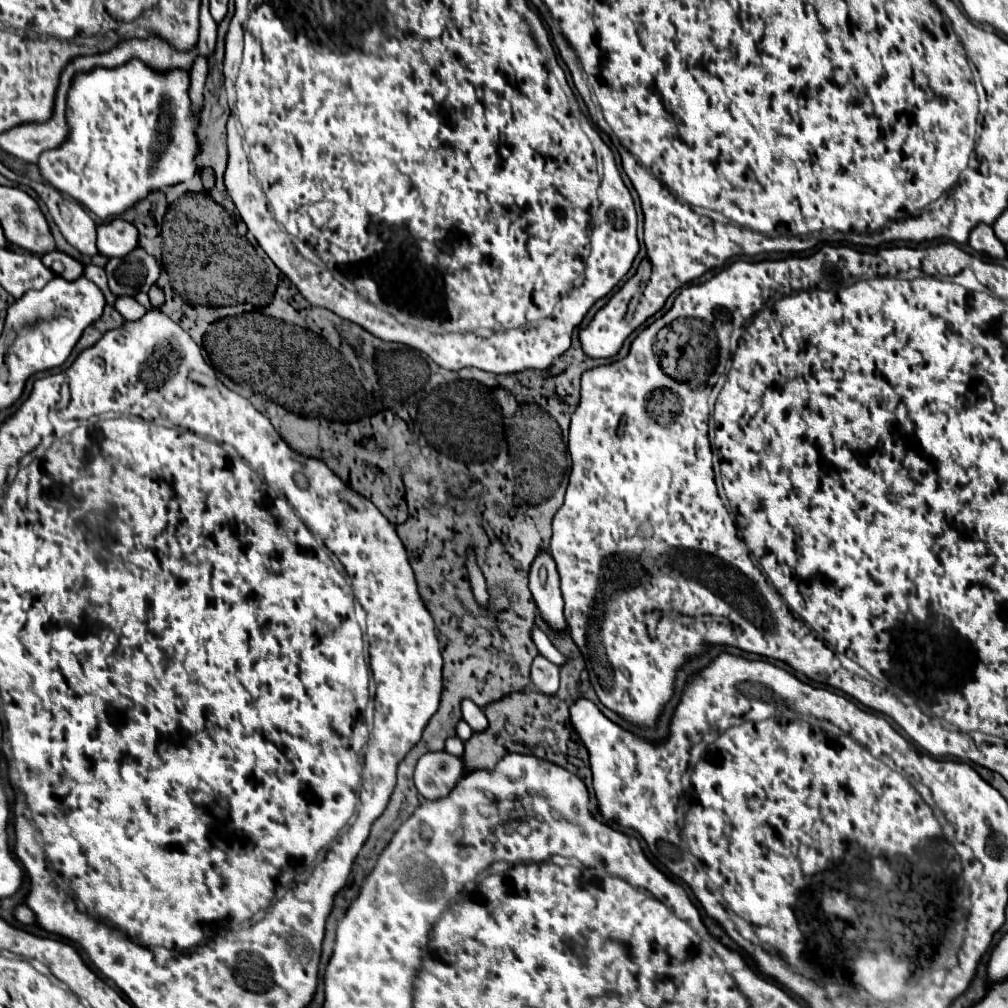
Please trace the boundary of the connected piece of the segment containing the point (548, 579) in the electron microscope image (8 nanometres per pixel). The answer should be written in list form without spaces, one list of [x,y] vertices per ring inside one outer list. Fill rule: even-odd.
[[[541,552],[529,572],[529,590],[537,604],[539,616],[553,632],[565,632],[567,624],[563,618],[563,598],[559,590],[559,576],[551,554]]]

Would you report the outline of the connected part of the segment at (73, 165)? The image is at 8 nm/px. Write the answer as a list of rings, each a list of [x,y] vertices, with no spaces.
[[[131,60],[125,66],[113,70],[93,68],[87,74],[77,74],[67,100],[69,138],[57,150],[41,154],[41,176],[59,192],[75,198],[103,220],[123,214],[127,208],[131,208],[137,200],[145,198],[155,188],[191,180],[195,174],[193,160],[199,152],[195,140],[199,120],[191,114],[191,100],[187,92],[187,72],[171,70],[161,74],[139,60]]]

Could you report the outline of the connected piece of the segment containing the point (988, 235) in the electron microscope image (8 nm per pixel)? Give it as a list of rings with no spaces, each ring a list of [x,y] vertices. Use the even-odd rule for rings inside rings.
[[[979,224],[971,230],[969,246],[976,252],[987,254],[991,258],[1005,258],[1005,244],[995,236],[993,228],[987,224]]]

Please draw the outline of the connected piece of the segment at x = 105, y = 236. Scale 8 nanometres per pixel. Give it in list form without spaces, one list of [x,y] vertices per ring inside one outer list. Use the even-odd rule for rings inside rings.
[[[115,218],[97,228],[97,248],[107,258],[121,258],[137,246],[137,236],[139,232],[131,222]]]

